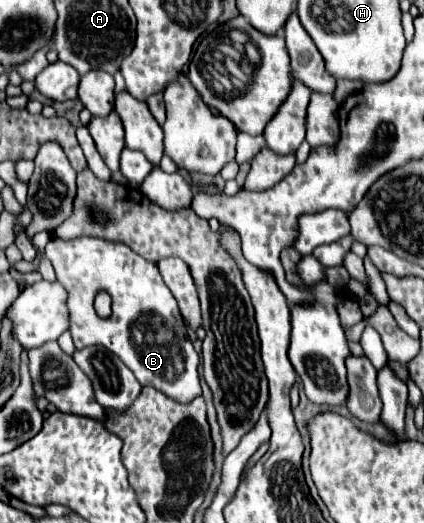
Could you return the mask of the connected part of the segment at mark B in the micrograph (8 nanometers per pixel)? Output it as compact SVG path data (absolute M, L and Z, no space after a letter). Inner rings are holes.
M87 236L75 238L75 240L53 238L47 244L45 254L55 266L57 280L67 290L69 330L71 330L75 348L85 348L91 344L109 348L113 354L117 354L123 360L123 364L135 374L135 378L143 386L155 386L177 404L189 404L193 398L201 396L201 384L199 384L199 374L197 374L199 354L195 352L191 340L185 334L187 330L183 324L183 316L177 308L177 300L165 286L159 266L155 262L145 260L143 256L139 256L125 244L113 244L107 240L97 240L97 238L87 238ZM99 290L109 292L109 296L113 298L113 314L107 320L99 318L93 308L93 298Z

